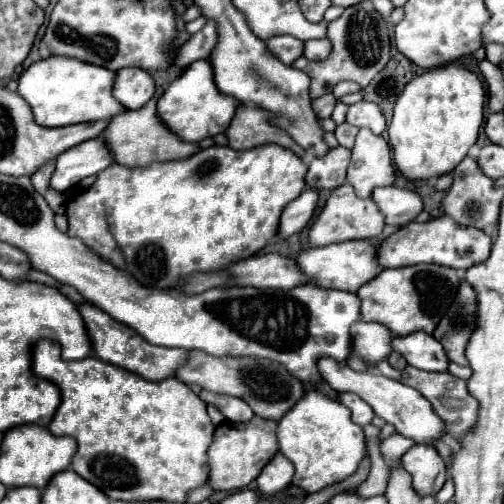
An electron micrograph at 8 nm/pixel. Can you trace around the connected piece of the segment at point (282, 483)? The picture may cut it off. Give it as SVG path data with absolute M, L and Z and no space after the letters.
M279 452L257 476L257 488L263 498L273 498L273 496L281 494L291 484L291 480L293 480L293 466Z

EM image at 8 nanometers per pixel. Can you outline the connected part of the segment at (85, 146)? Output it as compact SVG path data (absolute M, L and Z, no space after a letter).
M101 138L81 142L57 156L57 166L49 186L57 192L65 192L77 186L83 178L99 174L109 164L113 164L113 158Z

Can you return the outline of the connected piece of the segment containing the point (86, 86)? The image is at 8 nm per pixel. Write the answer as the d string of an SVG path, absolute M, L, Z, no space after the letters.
M51 56L45 60L37 60L33 62L19 78L19 96L31 106L33 118L39 126L47 126L47 128L57 128L57 126L71 126L71 124L79 124L79 122L93 122L93 120L111 120L113 116L117 116L119 112L123 112L125 108L113 98L111 94L111 86L113 86L113 78L115 72L95 66L95 64L87 64L81 62L77 58L67 58L67 56Z

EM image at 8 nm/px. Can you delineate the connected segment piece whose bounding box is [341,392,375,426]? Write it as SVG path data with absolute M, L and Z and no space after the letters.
M351 392L341 394L341 402L351 410L351 418L353 418L359 426L369 424L369 422L373 420L373 416L375 416L373 410L371 410L371 406L369 406L367 402L363 402L359 396L351 394Z

